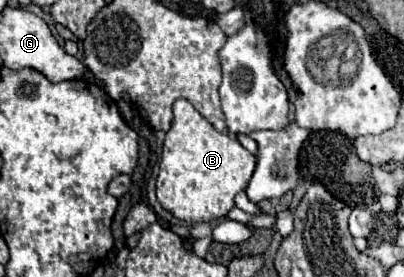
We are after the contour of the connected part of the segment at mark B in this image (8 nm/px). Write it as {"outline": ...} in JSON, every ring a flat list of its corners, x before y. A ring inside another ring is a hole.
{"outline":[[178,99,174,103,174,121,172,121,170,131,166,133,164,147,162,147,160,171,158,181,156,181,158,203,166,211,170,211,176,219,182,219,182,221,216,221,216,219,222,219,234,207,234,195,246,189,246,183,250,181,254,167,256,167,256,157,240,145,236,135,216,131,192,107,190,101]]}

